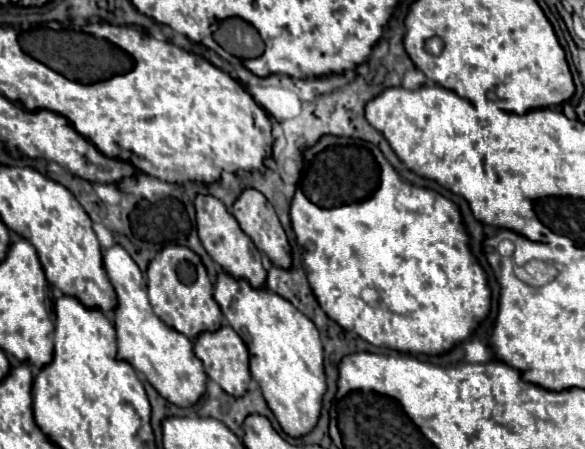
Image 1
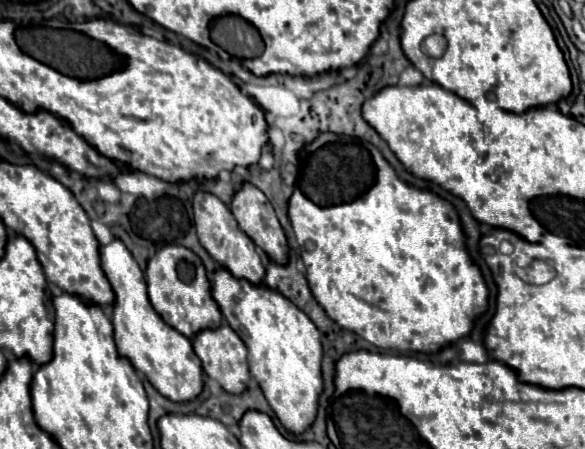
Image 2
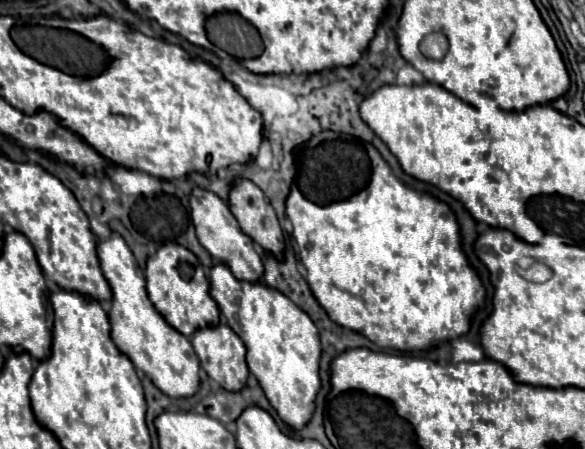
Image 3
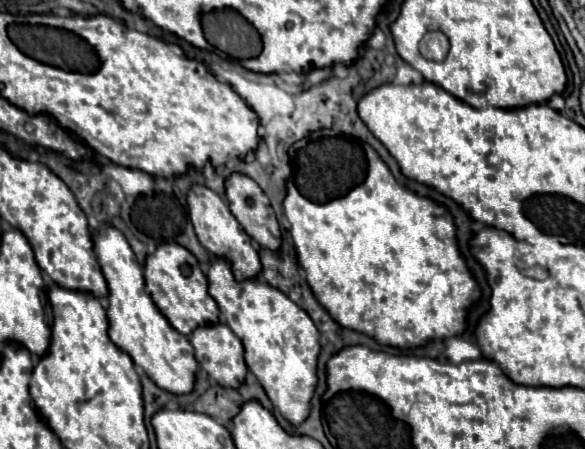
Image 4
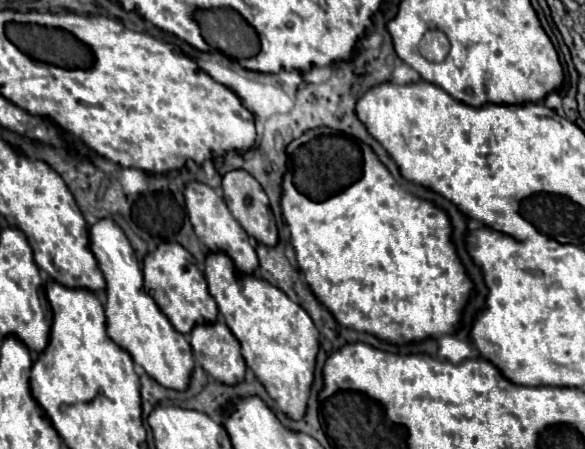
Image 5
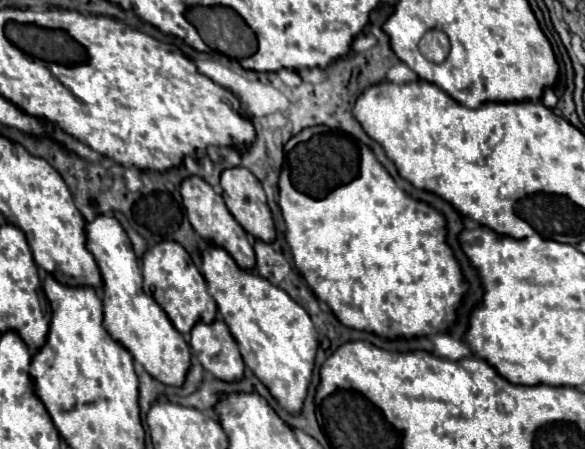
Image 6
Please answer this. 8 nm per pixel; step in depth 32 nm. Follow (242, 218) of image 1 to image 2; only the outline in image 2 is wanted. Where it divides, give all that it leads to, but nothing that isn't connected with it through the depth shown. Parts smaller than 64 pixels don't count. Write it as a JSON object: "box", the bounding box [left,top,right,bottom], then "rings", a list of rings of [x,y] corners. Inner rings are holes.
{"box":[230,184,288,264],"rings":[[[244,184],[236,192],[230,210],[240,228],[268,254],[272,262],[288,264],[288,242],[284,230],[268,204],[268,198],[256,186]]]}

